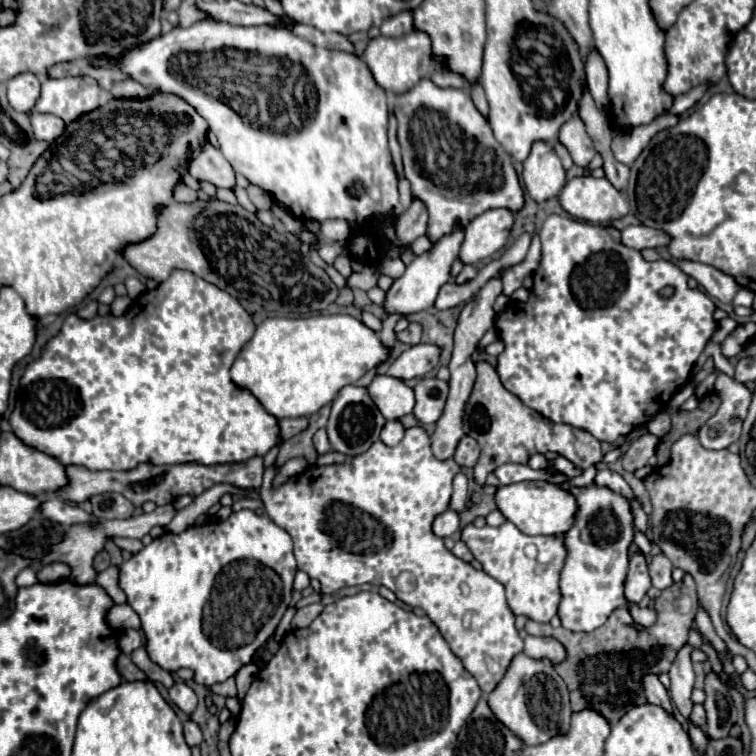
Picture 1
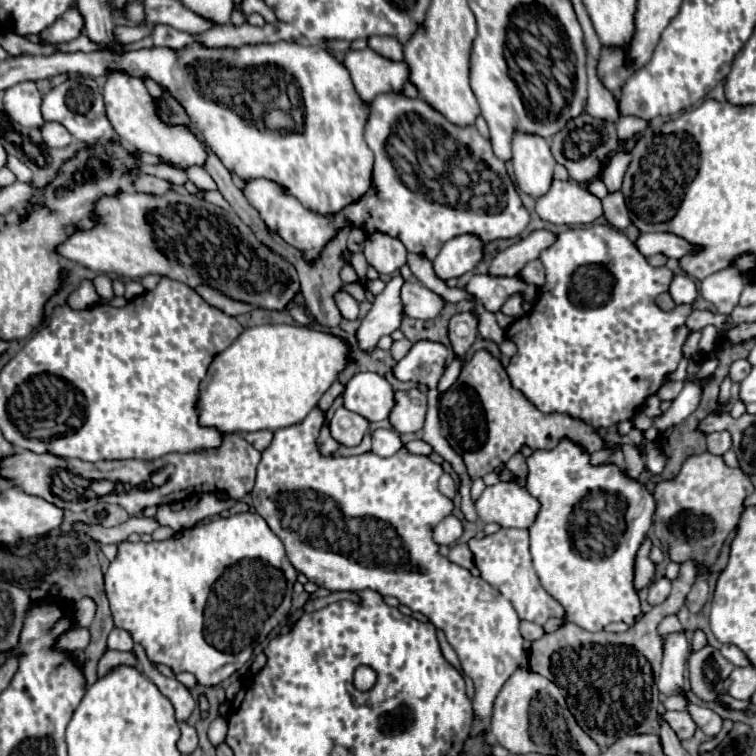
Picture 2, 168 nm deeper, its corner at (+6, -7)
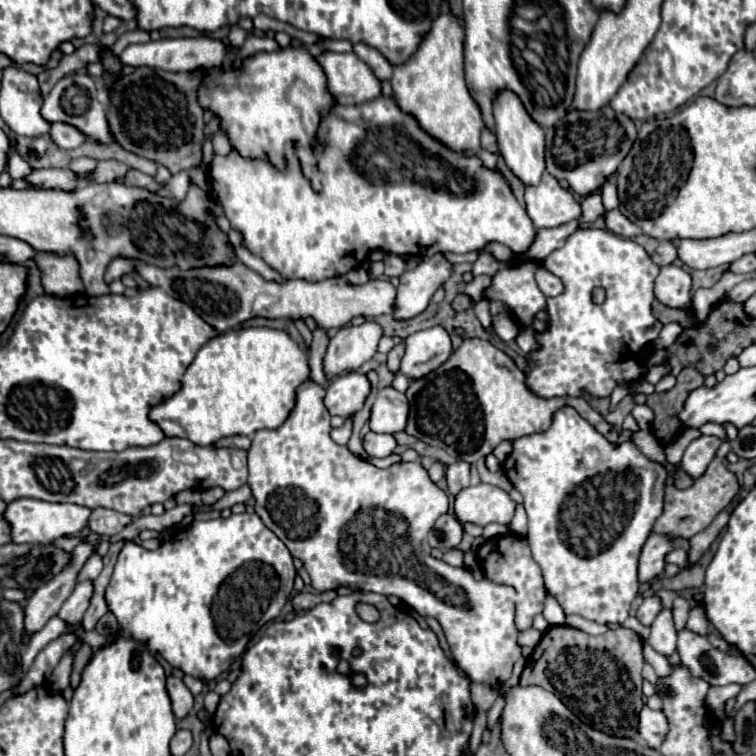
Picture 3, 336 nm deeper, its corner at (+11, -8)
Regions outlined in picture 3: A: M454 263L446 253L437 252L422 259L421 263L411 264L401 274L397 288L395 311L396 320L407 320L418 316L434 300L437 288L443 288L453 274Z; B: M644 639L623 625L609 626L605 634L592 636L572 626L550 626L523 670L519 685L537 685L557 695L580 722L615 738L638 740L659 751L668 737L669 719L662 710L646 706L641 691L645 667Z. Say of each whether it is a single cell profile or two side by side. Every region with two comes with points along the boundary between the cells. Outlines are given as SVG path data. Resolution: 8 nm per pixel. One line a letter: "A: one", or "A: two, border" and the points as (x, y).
A: one
B: two, border (645, 706), (638, 713), (638, 734), (641, 740)

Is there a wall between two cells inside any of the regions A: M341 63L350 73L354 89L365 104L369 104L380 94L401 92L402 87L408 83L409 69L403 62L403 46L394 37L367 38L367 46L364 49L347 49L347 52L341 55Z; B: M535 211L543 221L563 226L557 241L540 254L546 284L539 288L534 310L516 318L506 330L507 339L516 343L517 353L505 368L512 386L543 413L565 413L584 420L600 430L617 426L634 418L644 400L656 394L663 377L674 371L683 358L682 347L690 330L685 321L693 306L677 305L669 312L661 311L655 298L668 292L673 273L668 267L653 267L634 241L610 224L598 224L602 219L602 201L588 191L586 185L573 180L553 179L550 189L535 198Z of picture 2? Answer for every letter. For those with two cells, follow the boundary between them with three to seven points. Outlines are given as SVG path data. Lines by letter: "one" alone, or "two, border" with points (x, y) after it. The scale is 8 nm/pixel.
A: two, border (367, 45), (389, 60), (402, 61)
B: two, border (596, 222), (587, 225), (566, 226), (564, 228)

